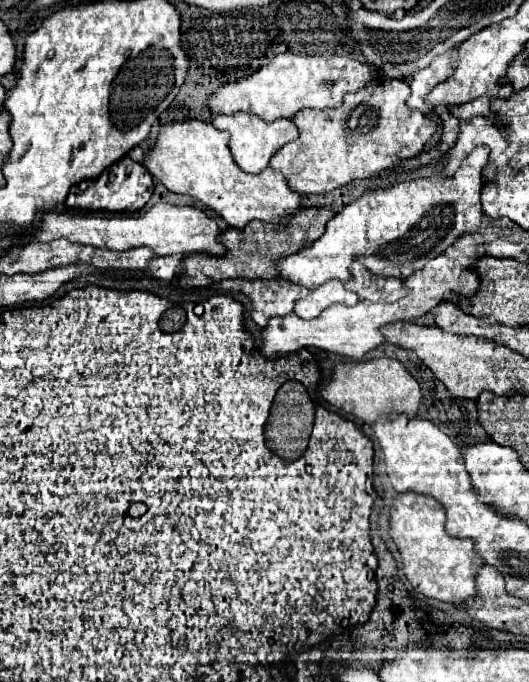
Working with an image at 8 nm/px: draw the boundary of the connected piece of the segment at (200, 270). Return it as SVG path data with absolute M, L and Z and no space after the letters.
M309 207L309 209L301 209L287 225L267 223L267 221L251 221L243 231L235 229L235 227L227 227L219 235L219 241L227 249L225 255L209 255L209 253L185 255L181 265L177 267L175 287L179 285L181 291L189 291L207 287L212 281L221 281L221 279L237 279L237 277L247 279L247 281L275 279L275 277L279 277L277 261L283 257L289 257L293 253L299 253L303 247L311 247L311 243L323 235L325 225L331 217L333 217L333 211L329 211L329 209L311 209Z

